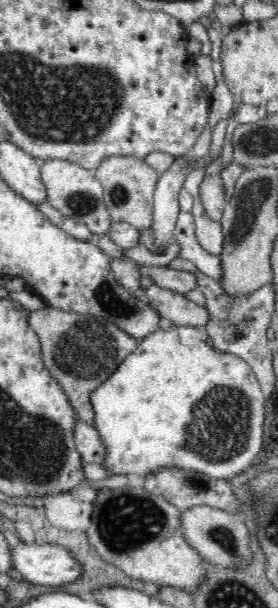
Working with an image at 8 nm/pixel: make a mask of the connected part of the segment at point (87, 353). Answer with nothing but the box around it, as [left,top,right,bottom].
[29,306,138,427]

